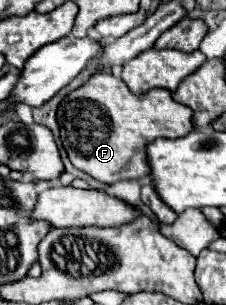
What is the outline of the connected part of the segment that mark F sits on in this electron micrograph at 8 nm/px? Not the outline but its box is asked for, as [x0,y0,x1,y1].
[58,72,194,184]

